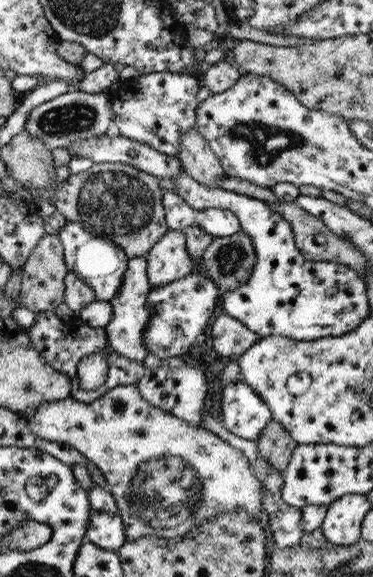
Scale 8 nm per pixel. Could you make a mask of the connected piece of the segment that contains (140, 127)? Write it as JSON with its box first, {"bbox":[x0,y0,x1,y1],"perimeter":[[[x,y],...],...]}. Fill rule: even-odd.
{"bbox":[111,72,201,158],"perimeter":[[[172,72],[146,74],[141,83],[124,81],[111,97],[114,126],[122,136],[150,145],[158,153],[177,158],[181,136],[196,124],[199,105],[196,94],[201,87],[201,81],[193,76]]]}

